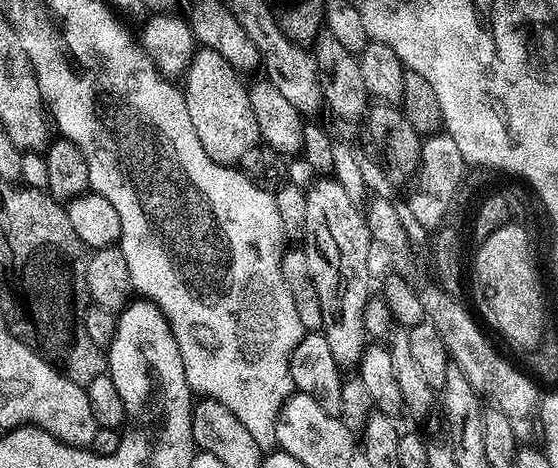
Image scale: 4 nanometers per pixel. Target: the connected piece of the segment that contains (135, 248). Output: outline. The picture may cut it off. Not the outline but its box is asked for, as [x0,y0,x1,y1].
[41,45,307,449]

